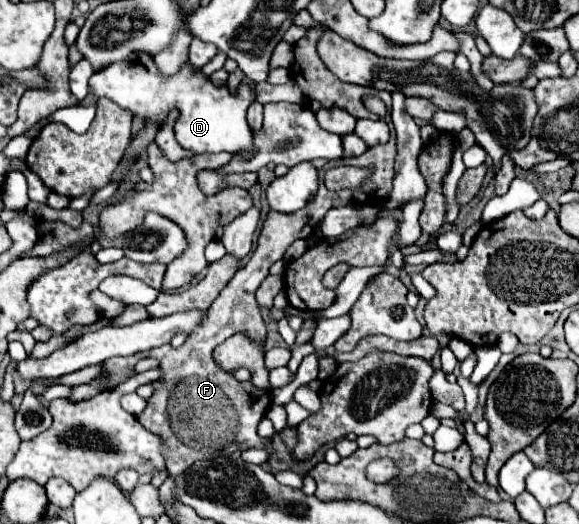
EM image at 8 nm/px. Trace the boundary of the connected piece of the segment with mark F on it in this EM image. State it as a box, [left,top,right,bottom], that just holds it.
[72,131,396,475]

